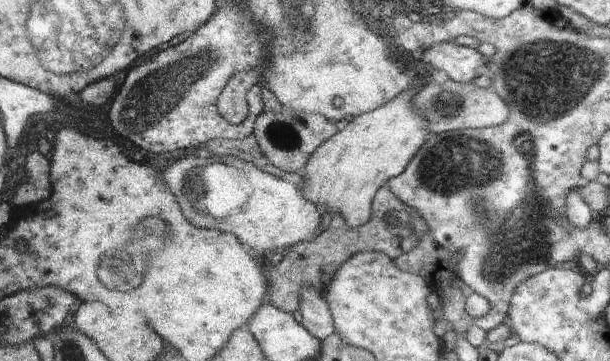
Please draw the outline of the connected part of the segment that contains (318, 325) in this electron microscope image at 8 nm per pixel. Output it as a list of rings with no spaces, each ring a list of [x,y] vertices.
[[[313,286],[302,287],[301,305],[298,310],[303,317],[301,325],[320,341],[336,331],[325,296]]]

